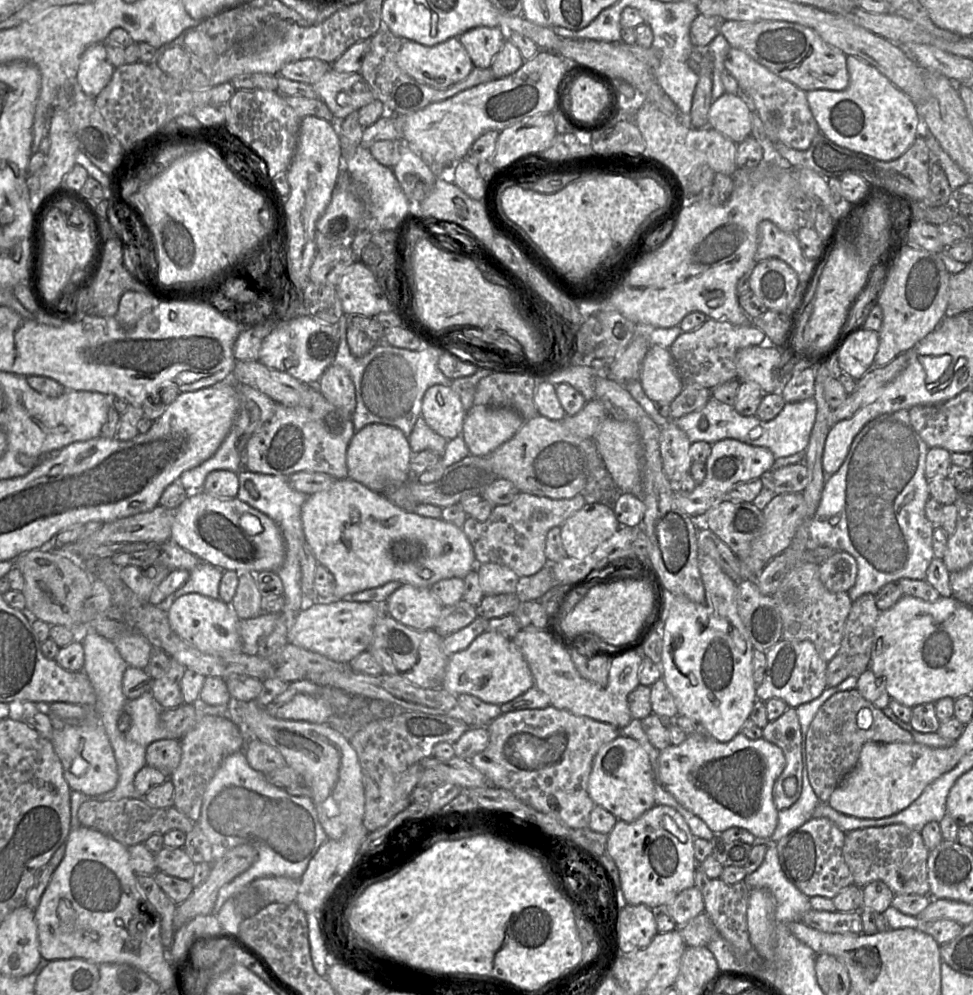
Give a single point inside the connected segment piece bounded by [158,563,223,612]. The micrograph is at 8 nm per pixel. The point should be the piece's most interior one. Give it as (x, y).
(204, 579)

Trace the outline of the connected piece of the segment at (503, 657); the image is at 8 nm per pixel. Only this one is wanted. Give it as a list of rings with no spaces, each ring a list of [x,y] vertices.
[[[494,631],[477,636],[464,650],[451,654],[441,688],[457,697],[469,694],[485,703],[501,706],[534,687],[530,668],[512,639]]]

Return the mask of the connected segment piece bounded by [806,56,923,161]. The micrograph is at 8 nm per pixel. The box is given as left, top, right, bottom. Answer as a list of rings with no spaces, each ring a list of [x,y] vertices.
[[[855,56],[846,59],[849,85],[845,90],[806,92],[820,132],[842,148],[880,161],[899,158],[920,135],[923,123],[915,103],[875,67]]]

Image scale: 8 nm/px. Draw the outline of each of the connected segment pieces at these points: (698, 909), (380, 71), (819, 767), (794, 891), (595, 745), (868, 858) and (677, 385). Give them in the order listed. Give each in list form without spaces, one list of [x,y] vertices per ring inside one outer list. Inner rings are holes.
[[[692,886],[680,892],[676,898],[661,908],[678,925],[686,924],[690,919],[704,912],[704,901],[700,890]]]
[[[382,27],[382,29],[370,38],[369,51],[363,59],[359,72],[370,86],[374,94],[374,99],[381,101],[389,114],[411,114],[432,103],[444,101],[464,90],[495,79],[490,67],[485,69],[474,67],[470,74],[462,81],[446,89],[435,89],[416,81],[397,65],[396,56],[401,46],[402,39]]]
[[[856,688],[835,693],[819,708],[806,736],[806,763],[811,787],[820,802],[829,801],[833,791],[856,766],[860,751],[868,741],[915,742],[910,732],[889,719]]]
[[[769,840],[762,864],[744,879],[749,890],[761,888],[773,894],[776,902],[774,929],[778,922],[800,922],[802,915],[812,909],[810,898],[797,889],[781,869],[775,844]]]
[[[552,705],[544,709],[525,709],[503,713],[493,719],[486,728],[489,733],[489,744],[487,748],[474,755],[469,761],[493,783],[493,786],[510,791],[518,799],[525,802],[535,810],[554,817],[571,829],[588,827],[591,811],[595,807],[595,803],[588,794],[588,779],[592,769],[592,762],[595,755],[603,745],[615,740],[619,735],[621,735],[620,729],[585,716],[575,716],[568,711],[556,709]]]
[[[904,824],[867,827],[846,832],[842,849],[854,884],[862,888],[874,881],[884,882],[894,895],[930,895],[927,861],[929,850],[921,834]]]
[[[651,345],[642,363],[640,382],[654,403],[671,404],[684,384],[678,374],[670,350]]]

